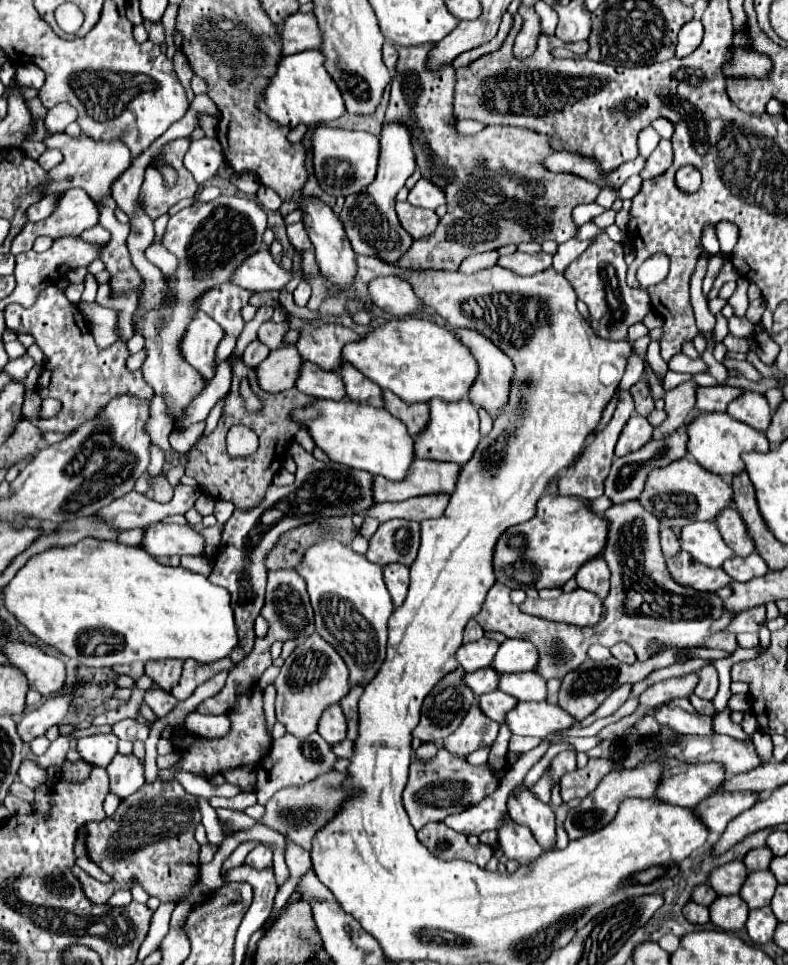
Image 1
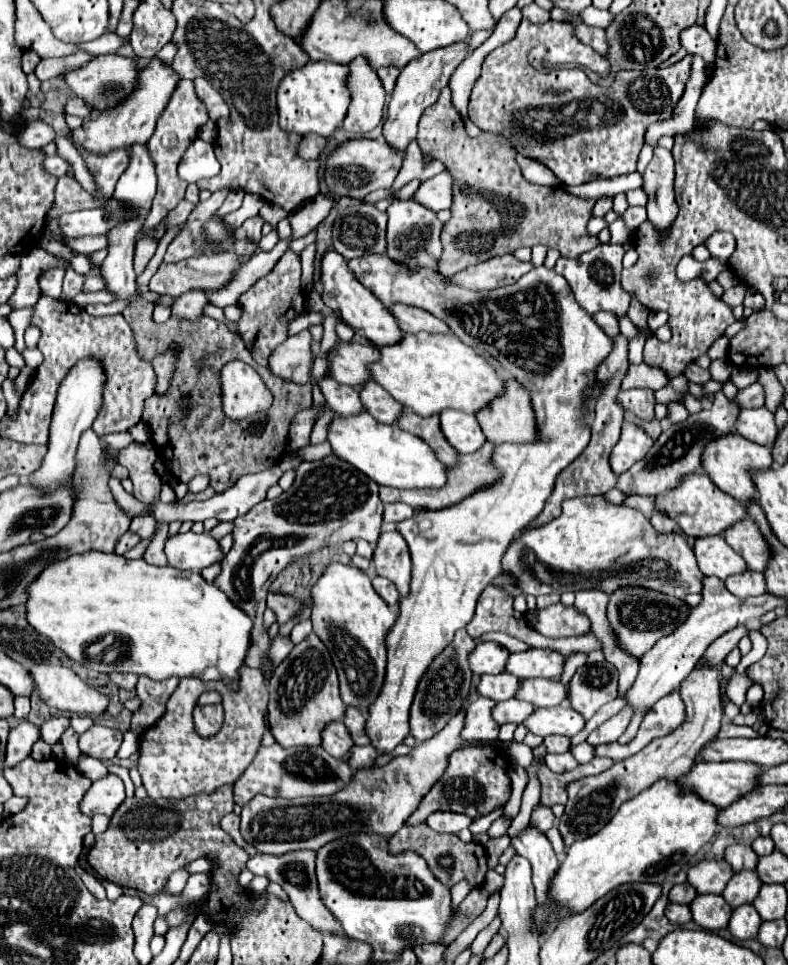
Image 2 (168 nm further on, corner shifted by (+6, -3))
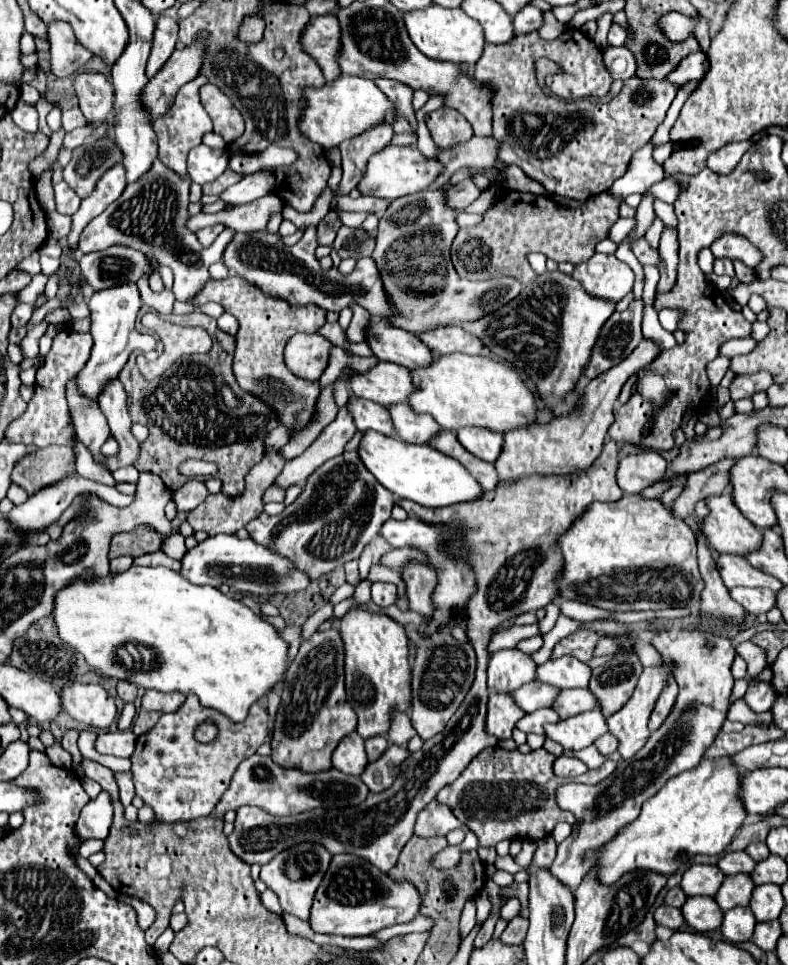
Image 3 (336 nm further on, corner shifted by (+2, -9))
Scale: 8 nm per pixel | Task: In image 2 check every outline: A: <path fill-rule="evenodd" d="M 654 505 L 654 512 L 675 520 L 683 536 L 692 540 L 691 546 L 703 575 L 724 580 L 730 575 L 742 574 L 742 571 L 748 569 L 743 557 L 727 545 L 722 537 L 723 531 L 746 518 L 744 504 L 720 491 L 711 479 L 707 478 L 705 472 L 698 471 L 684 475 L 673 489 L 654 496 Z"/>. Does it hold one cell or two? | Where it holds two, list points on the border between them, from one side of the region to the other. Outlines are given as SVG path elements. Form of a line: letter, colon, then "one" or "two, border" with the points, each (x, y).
A: two, border (721, 534), (701, 535), (692, 540)

